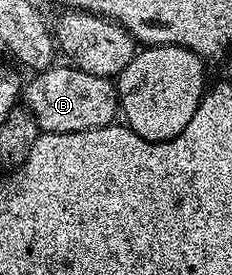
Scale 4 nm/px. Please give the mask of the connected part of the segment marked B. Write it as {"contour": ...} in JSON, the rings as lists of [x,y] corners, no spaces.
{"contour":[[[52,65],[44,71],[34,72],[22,88],[22,102],[33,113],[40,132],[77,133],[112,126],[120,114],[118,86],[112,80],[95,77],[93,73],[85,73],[76,67],[59,66]]]}

